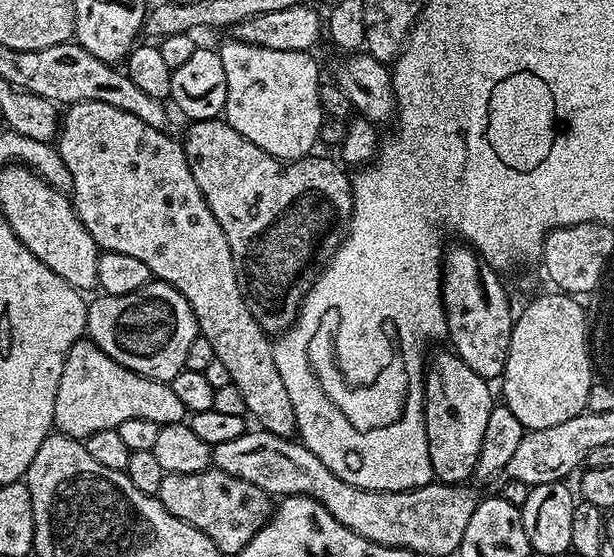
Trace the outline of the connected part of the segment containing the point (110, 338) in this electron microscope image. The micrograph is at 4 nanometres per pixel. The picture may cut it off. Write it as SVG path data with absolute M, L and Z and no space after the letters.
M150 279L139 291L131 291L127 295L97 295L94 301L90 300L85 315L85 327L88 340L93 341L115 363L135 371L141 377L150 377L152 381L164 381L168 383L179 375L179 371L185 368L187 359L187 347L199 335L197 320L183 295L175 287L171 287L165 281Z

